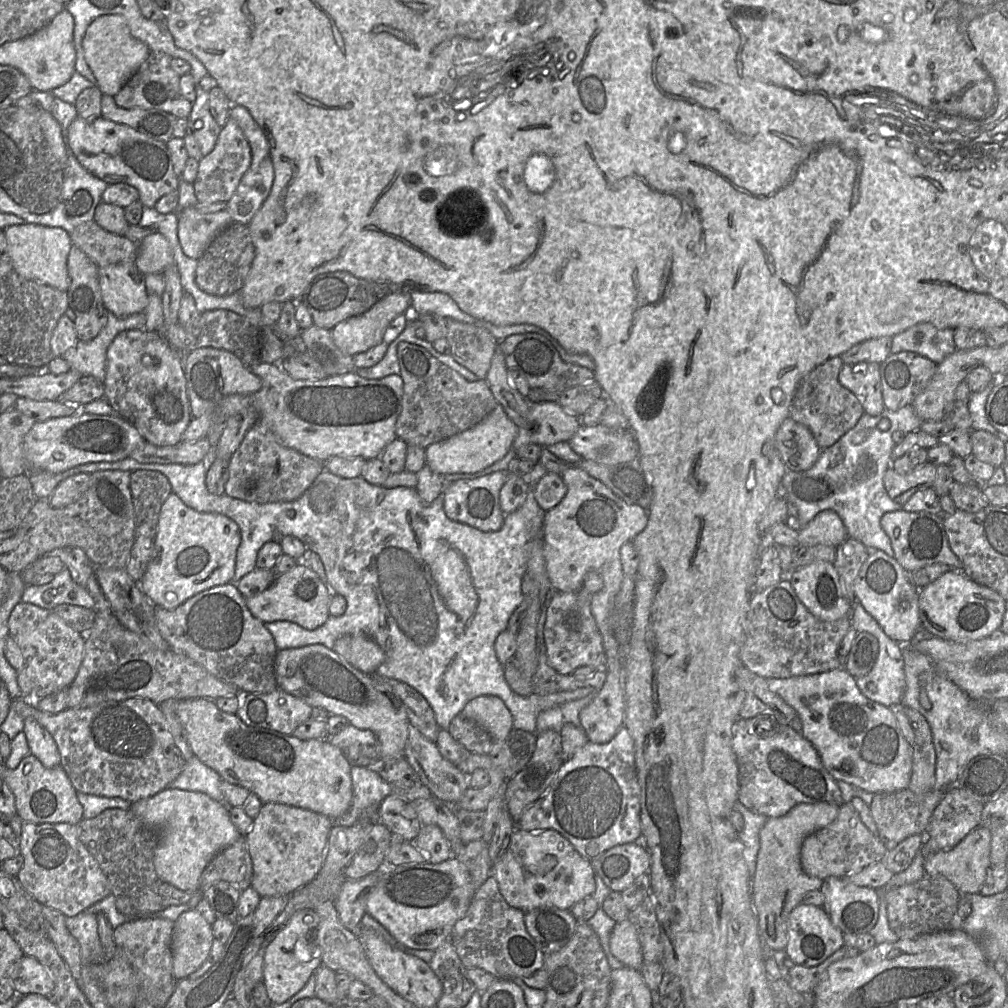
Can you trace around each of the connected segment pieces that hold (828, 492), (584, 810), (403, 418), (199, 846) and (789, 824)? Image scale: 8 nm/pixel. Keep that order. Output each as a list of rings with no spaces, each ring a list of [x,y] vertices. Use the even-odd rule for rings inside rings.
[[[912,405],[897,411],[885,409],[878,416],[870,416],[864,412],[857,424],[838,442],[821,449],[821,454],[810,469],[800,472],[787,470],[781,481],[780,496],[796,507],[797,518],[802,527],[819,512],[833,510],[843,521],[847,538],[854,538],[869,550],[881,550],[894,558],[894,550],[881,526],[881,518],[887,512],[902,510],[902,505],[888,496],[883,478],[893,461],[892,450],[896,445],[892,439],[893,433],[901,431],[908,434],[920,429],[922,423]],[[865,429],[870,429],[869,435],[862,443],[854,444],[854,436]]]
[[[625,726],[606,743],[589,741],[564,760],[546,791],[515,821],[516,827],[532,831],[553,829],[564,836],[585,859],[592,860],[613,846],[635,840],[641,831],[641,787],[635,764],[634,740]]]
[[[400,342],[397,358],[403,380],[403,397],[395,432],[397,438],[407,444],[425,449],[476,425],[498,404],[485,379],[466,380],[419,345]]]
[[[165,788],[154,796],[132,803],[131,811],[158,830],[154,867],[158,877],[186,892],[197,892],[203,871],[214,856],[243,836],[232,823],[229,812],[208,795]]]
[[[825,802],[801,803],[784,816],[768,818],[761,828],[756,872],[752,877],[752,901],[765,950],[785,950],[790,913],[798,904],[803,903],[805,893],[821,890],[823,880],[807,874],[802,867],[801,848],[805,838],[832,823],[839,810],[839,806]]]

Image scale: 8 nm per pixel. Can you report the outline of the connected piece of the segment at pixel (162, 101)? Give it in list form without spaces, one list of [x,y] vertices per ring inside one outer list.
[[[150,52],[139,69],[113,97],[115,103],[124,109],[162,110],[174,115],[177,119],[188,119],[193,103],[181,96],[180,76],[171,67],[171,61],[172,57],[166,53]]]

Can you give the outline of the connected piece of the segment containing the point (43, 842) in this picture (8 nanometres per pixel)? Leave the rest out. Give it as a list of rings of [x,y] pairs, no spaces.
[[[24,822],[22,834],[16,842],[24,863],[17,874],[23,888],[40,904],[62,912],[66,917],[75,916],[110,895],[108,880],[97,861],[78,837],[78,826],[69,823]]]

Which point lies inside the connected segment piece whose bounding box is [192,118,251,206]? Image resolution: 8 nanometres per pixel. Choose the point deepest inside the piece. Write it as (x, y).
(219, 173)

